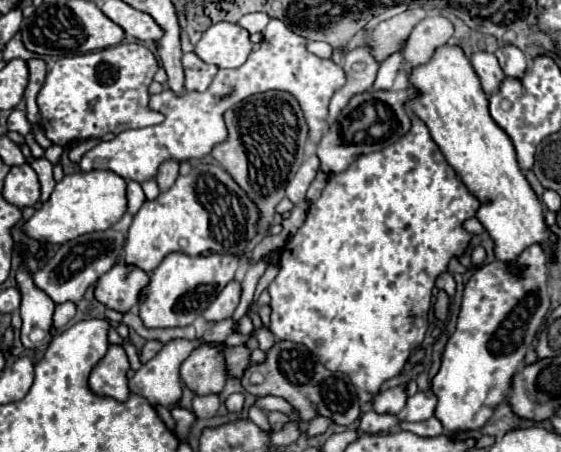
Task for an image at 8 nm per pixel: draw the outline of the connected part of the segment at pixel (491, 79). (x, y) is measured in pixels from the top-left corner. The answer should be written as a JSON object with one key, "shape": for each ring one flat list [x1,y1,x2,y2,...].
{"shape":[[479,51,471,57,471,65,473,65,475,73,479,75,479,81,481,81,481,87,485,91,485,95,487,97,495,95,499,91,499,85,505,79,505,73,501,71,497,57,491,55,491,53]]}

